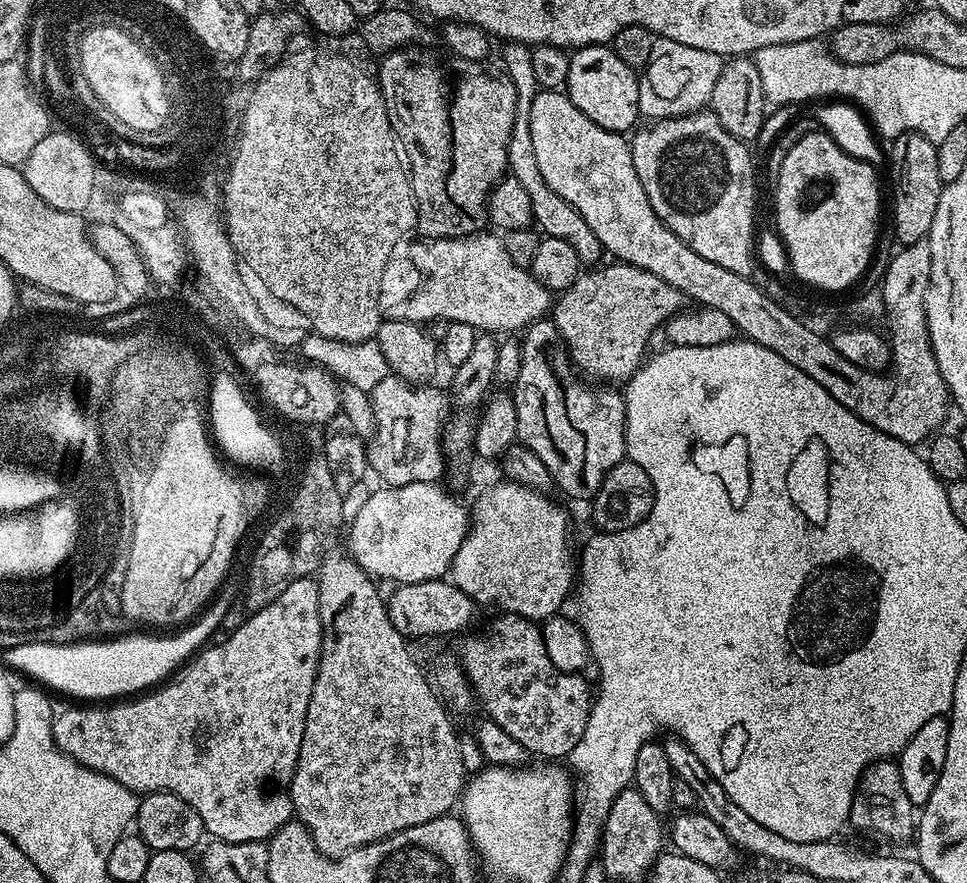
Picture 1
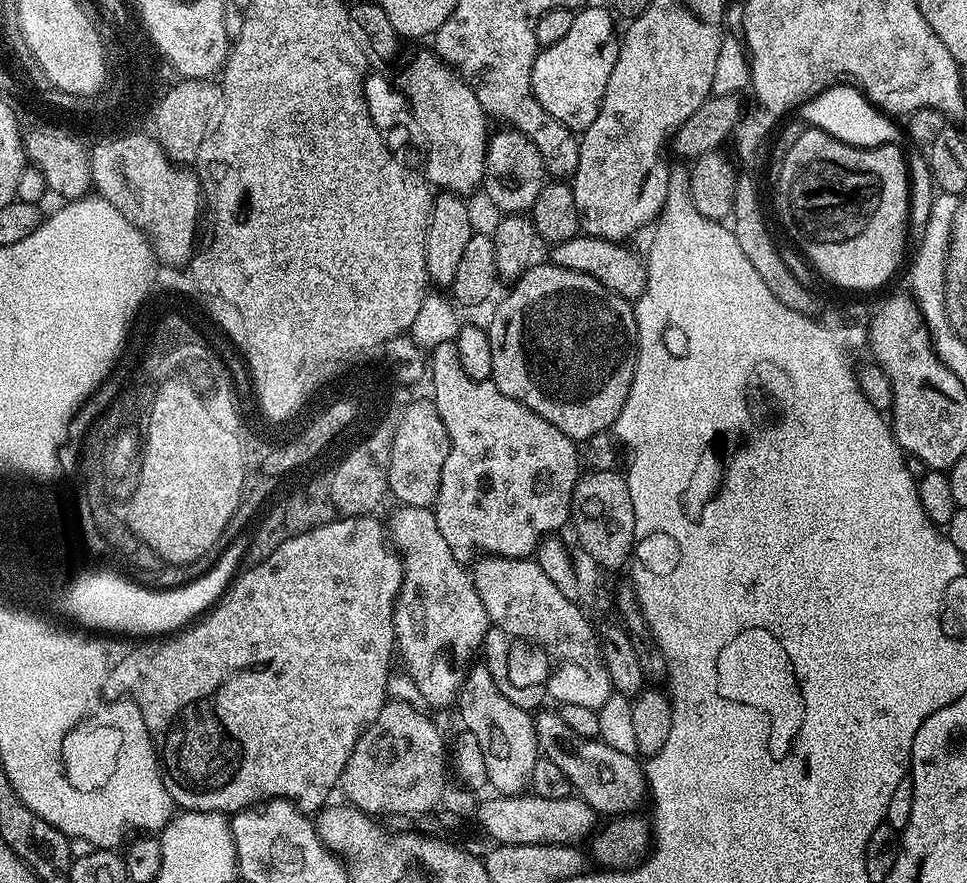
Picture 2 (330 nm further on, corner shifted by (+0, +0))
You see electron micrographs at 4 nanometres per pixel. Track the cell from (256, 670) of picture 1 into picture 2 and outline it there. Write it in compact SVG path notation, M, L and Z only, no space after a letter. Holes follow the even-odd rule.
M369 514L369 515L366 515L366 516L340 516L340 517L339 517L339 518L337 518L337 519L334 519L334 520L332 520L332 521L330 521L330 523L328 523L328 524L326 524L326 525L324 525L324 527L323 527L323 528L322 528L322 529L320 529L320 531L318 531L318 532L312 532L312 534L311 534L311 535L309 535L309 536L302 536L302 537L300 537L300 538L299 538L299 540L294 540L294 541L293 541L293 542L291 542L291 543L289 543L289 544L286 544L286 545L285 545L285 546L284 546L284 547L282 547L282 548L279 548L279 552L276 552L276 555L271 555L271 557L270 557L270 559L269 559L269 560L267 560L267 563L266 563L266 564L262 564L262 565L260 565L260 566L259 566L259 567L256 567L256 571L255 571L255 572L250 572L250 573L247 573L247 574L242 574L242 575L241 575L241 576L236 576L236 577L235 577L235 579L234 579L234 580L233 580L233 581L232 581L232 583L231 583L231 584L230 584L230 585L228 585L228 588L227 588L227 589L225 589L225 591L224 591L224 594L223 594L223 596L221 596L221 598L220 598L220 599L219 599L219 600L218 600L218 601L217 601L217 602L216 602L216 603L215 603L215 605L214 605L214 607L213 607L213 608L212 608L212 609L211 609L211 611L209 611L209 612L208 612L208 613L207 613L207 614L204 614L204 615L202 615L202 616L200 616L200 617L199 617L199 619L197 619L197 620L196 620L196 621L195 621L195 623L193 623L193 624L192 624L192 625L191 625L191 626L188 626L188 627L185 627L185 628L184 628L184 629L183 629L183 630L180 630L180 631L177 631L177 632L176 632L176 633L175 633L175 635L173 635L173 636L172 636L172 637L171 637L171 638L156 638L156 639L153 639L153 640L152 640L152 641L151 641L151 642L140 642L140 643L137 643L137 644L140 644L140 645L138 645L138 646L137 646L137 648L132 648L132 649L130 649L130 650L129 650L129 652L128 652L128 653L126 653L126 654L125 654L125 656L124 656L124 657L122 657L122 658L121 658L121 660L120 660L120 661L118 661L118 662L117 662L117 664L116 664L116 661L115 661L115 663L113 663L113 664L112 664L112 665L111 665L111 667L109 667L109 670L108 670L108 677L107 677L107 678L106 678L106 682L105 682L105 683L104 683L104 695L105 695L105 697L108 697L108 698L127 698L127 699L130 699L130 700L132 700L132 701L134 701L134 702L135 702L135 704L136 704L136 705L137 705L137 706L138 706L138 710L142 710L142 718L143 718L143 719L144 719L144 721L145 721L145 722L146 722L146 730L147 730L147 731L148 731L148 732L149 732L149 734L150 734L150 735L151 735L151 736L152 736L152 737L153 737L153 738L154 738L154 740L155 740L155 743L156 743L156 744L157 744L157 745L158 745L158 755L159 755L159 758L160 758L160 762L161 762L161 765L162 765L162 768L163 768L163 771L164 771L164 772L165 772L165 773L166 773L166 776L167 776L167 779L165 779L165 781L164 781L164 785L165 785L165 786L166 786L166 790L167 790L167 791L168 791L168 793L169 793L169 794L170 794L170 798L171 798L171 799L172 799L172 803L173 803L173 805L175 805L175 807L176 807L176 808L177 808L177 809L180 809L180 810L187 810L187 811L200 811L200 812L220 812L220 813L223 813L223 814L235 814L235 813L237 813L237 812L241 812L241 811L242 811L242 810L243 810L243 808L251 808L251 807L253 807L253 806L255 806L255 805L257 805L257 804L259 804L259 803L261 803L261 802L263 802L263 801L266 801L266 800L271 800L271 799L273 799L273 798L275 798L275 799L278 799L278 800L291 800L291 801L292 801L292 803L293 803L293 804L295 804L295 805L296 805L296 807L297 807L297 808L299 808L299 809L300 809L300 811L301 811L301 812L303 812L303 813L305 813L305 814L316 814L316 813L319 813L319 811L320 811L320 809L321 809L321 808L323 808L323 807L325 807L325 805L327 805L327 804L328 804L328 803L329 803L329 800L328 800L328 795L330 795L330 794L331 794L331 792L332 792L332 787L333 787L333 788L334 788L334 789L335 789L335 788L336 788L336 787L337 787L337 785L339 785L339 782L340 782L340 776L341 776L341 774L342 774L342 773L343 773L343 772L344 772L344 767L345 767L345 766L346 766L346 762L347 762L347 761L348 761L348 759L349 759L349 758L350 758L350 754L351 754L351 753L352 753L352 751L353 751L353 750L354 750L354 746L355 746L355 745L356 745L356 743L357 743L357 742L358 742L358 738L359 738L359 737L360 737L360 733L361 733L361 732L363 732L363 731L364 731L364 729L365 729L365 728L367 728L367 727L368 727L368 725L370 725L370 724L372 724L372 723L373 723L373 721L375 721L375 720L376 720L376 718L377 718L377 716L378 716L378 714L379 714L379 713L380 713L380 711L381 711L381 710L382 710L382 706L383 706L383 705L384 705L384 704L385 704L385 703L386 703L386 697L387 697L387 696L388 696L388 692L387 692L387 680L388 680L388 675L389 675L389 673L390 673L390 669L391 669L391 668L392 668L392 667L390 667L390 666L391 666L391 664L392 664L392 652L393 652L393 656L394 656L394 649L395 649L395 648L396 648L396 647L397 647L397 642L396 642L396 636L395 636L395 624L394 624L394 612L395 612L395 602L396 602L396 599L397 599L397 598L398 598L398 596L399 596L399 590L400 590L400 587L401 587L401 586L402 586L402 582L403 582L403 576L404 576L404 561L403 561L403 559L402 559L402 557L401 557L401 554L400 554L400 552L399 552L399 551L397 551L397 549L396 549L396 548L395 548L395 547L394 547L394 545L393 545L393 543L392 543L392 541L391 541L391 540L390 540L390 539L389 539L389 534L388 534L388 532L387 532L387 531L386 531L386 528L385 528L385 525L384 525L384 524L383 524L383 523L381 523L381 522L380 522L380 524L379 524L379 522L378 522L378 521L376 521L376 520L375 520L375 519L376 519L376 518L377 518L377 517L376 517L376 516L375 516L375 515L372 515L372 514Z

